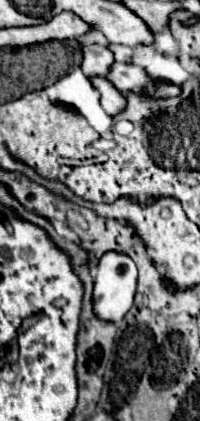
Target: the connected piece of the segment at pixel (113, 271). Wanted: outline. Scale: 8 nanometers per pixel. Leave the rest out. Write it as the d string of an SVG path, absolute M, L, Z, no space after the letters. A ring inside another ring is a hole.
M106 252L94 278L94 312L102 320L120 322L134 304L138 270L128 254Z

